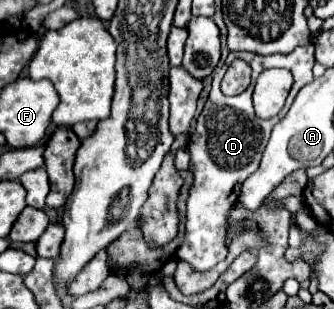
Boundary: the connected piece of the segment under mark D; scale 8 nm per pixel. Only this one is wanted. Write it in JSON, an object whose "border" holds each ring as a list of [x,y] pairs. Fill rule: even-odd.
{"border":[[[223,71],[213,77],[209,99],[197,119],[195,131],[191,133],[187,145],[193,165],[193,185],[189,189],[189,199],[187,199],[185,237],[181,247],[177,249],[177,257],[189,263],[195,271],[207,271],[225,259],[227,217],[237,201],[237,185],[241,185],[253,171],[257,171],[269,133],[273,125],[279,121],[279,115],[269,121],[259,121],[255,117],[251,103],[253,81],[245,93],[227,97],[219,89],[221,77]]]}

